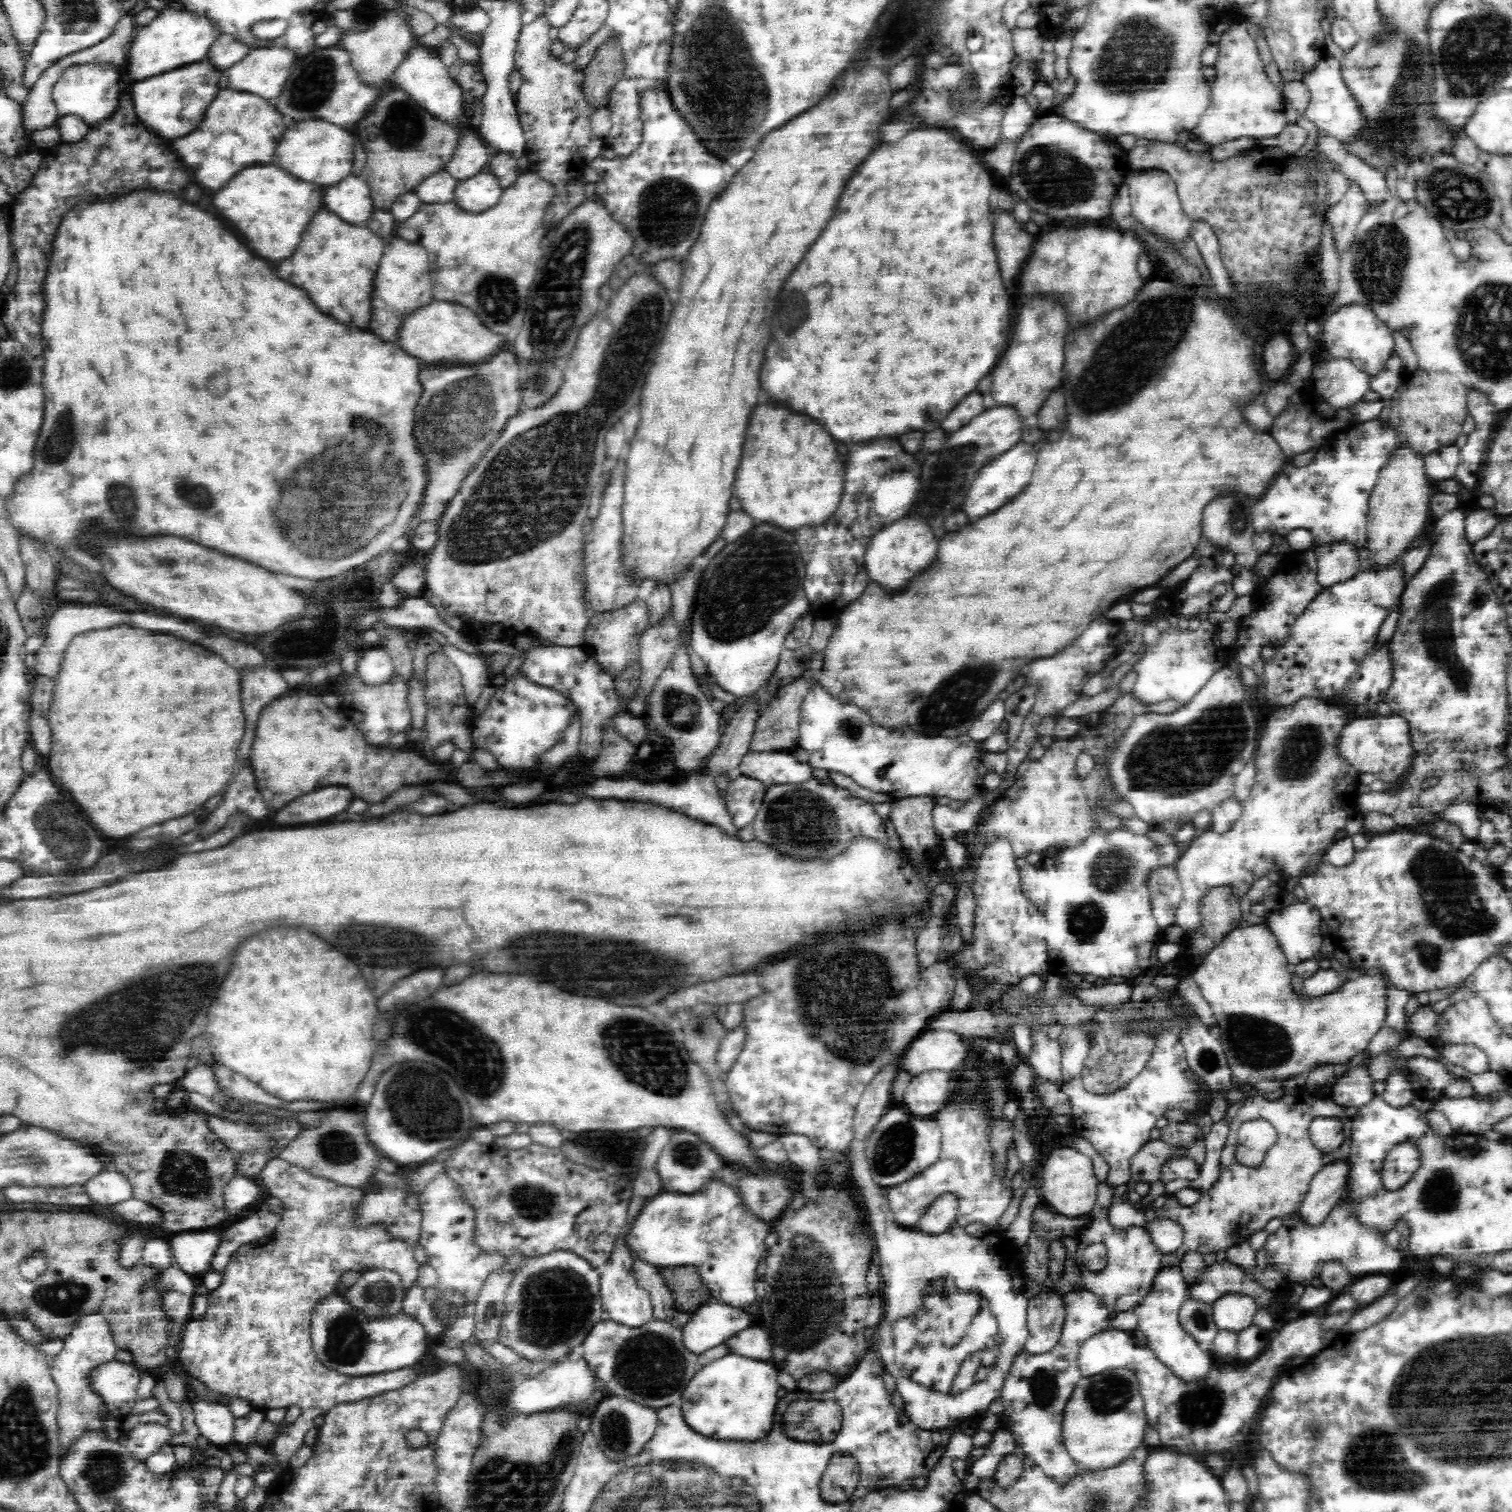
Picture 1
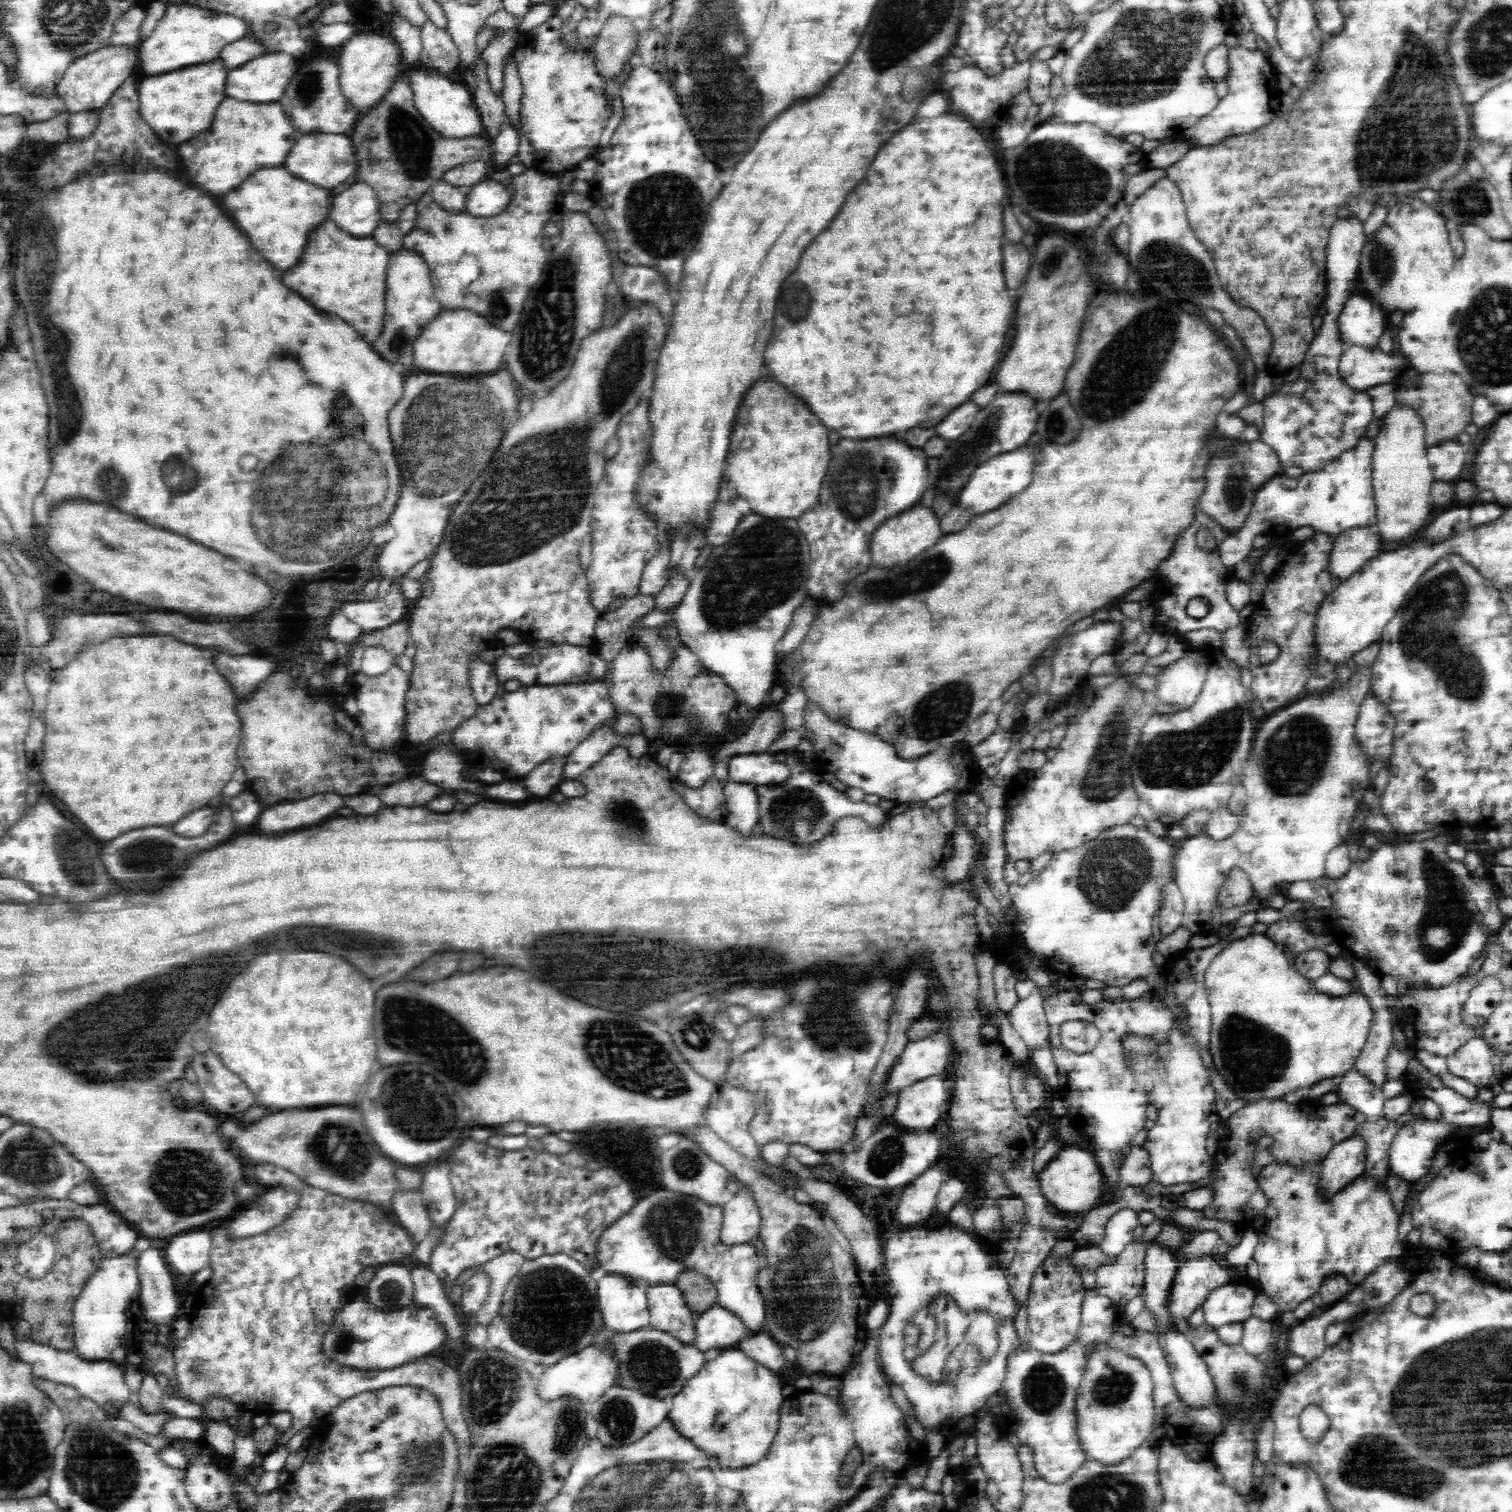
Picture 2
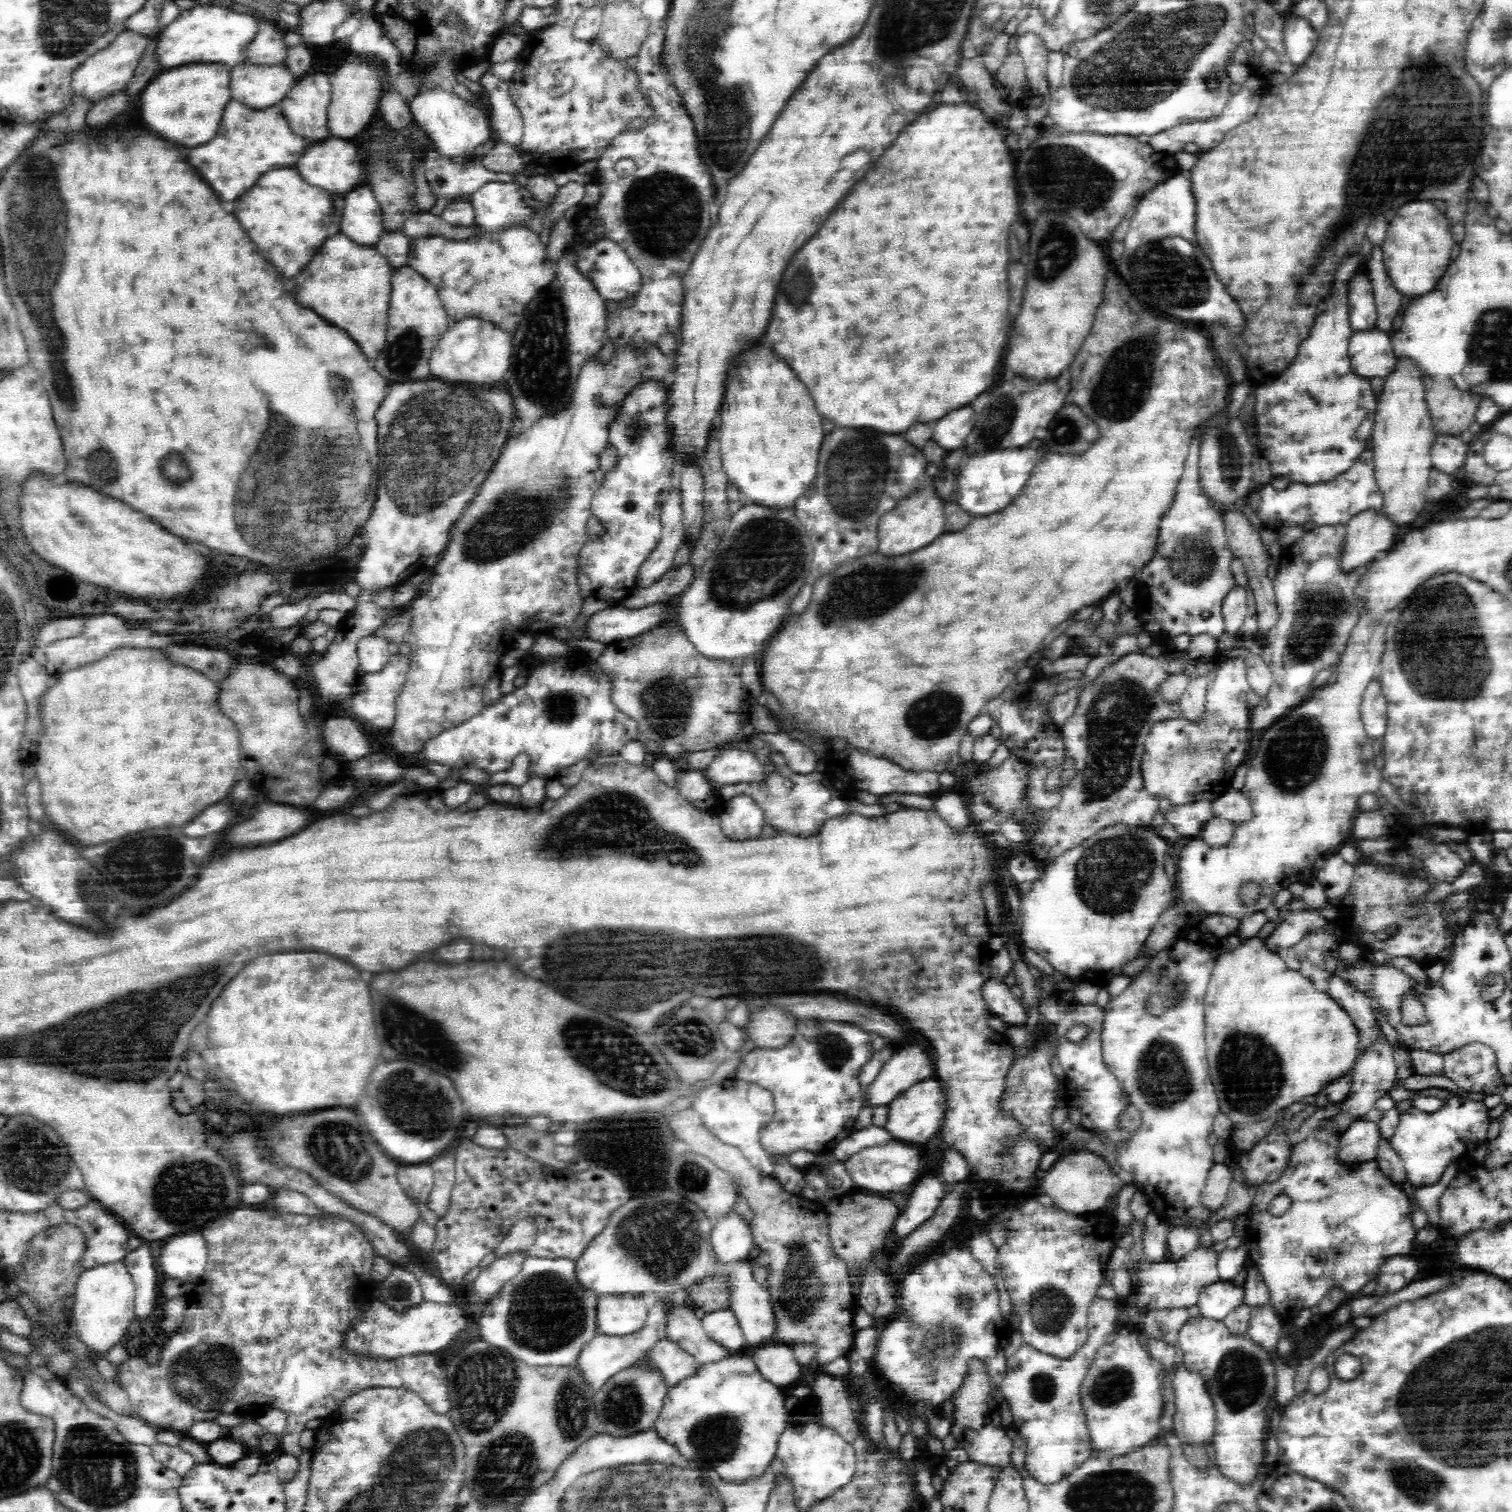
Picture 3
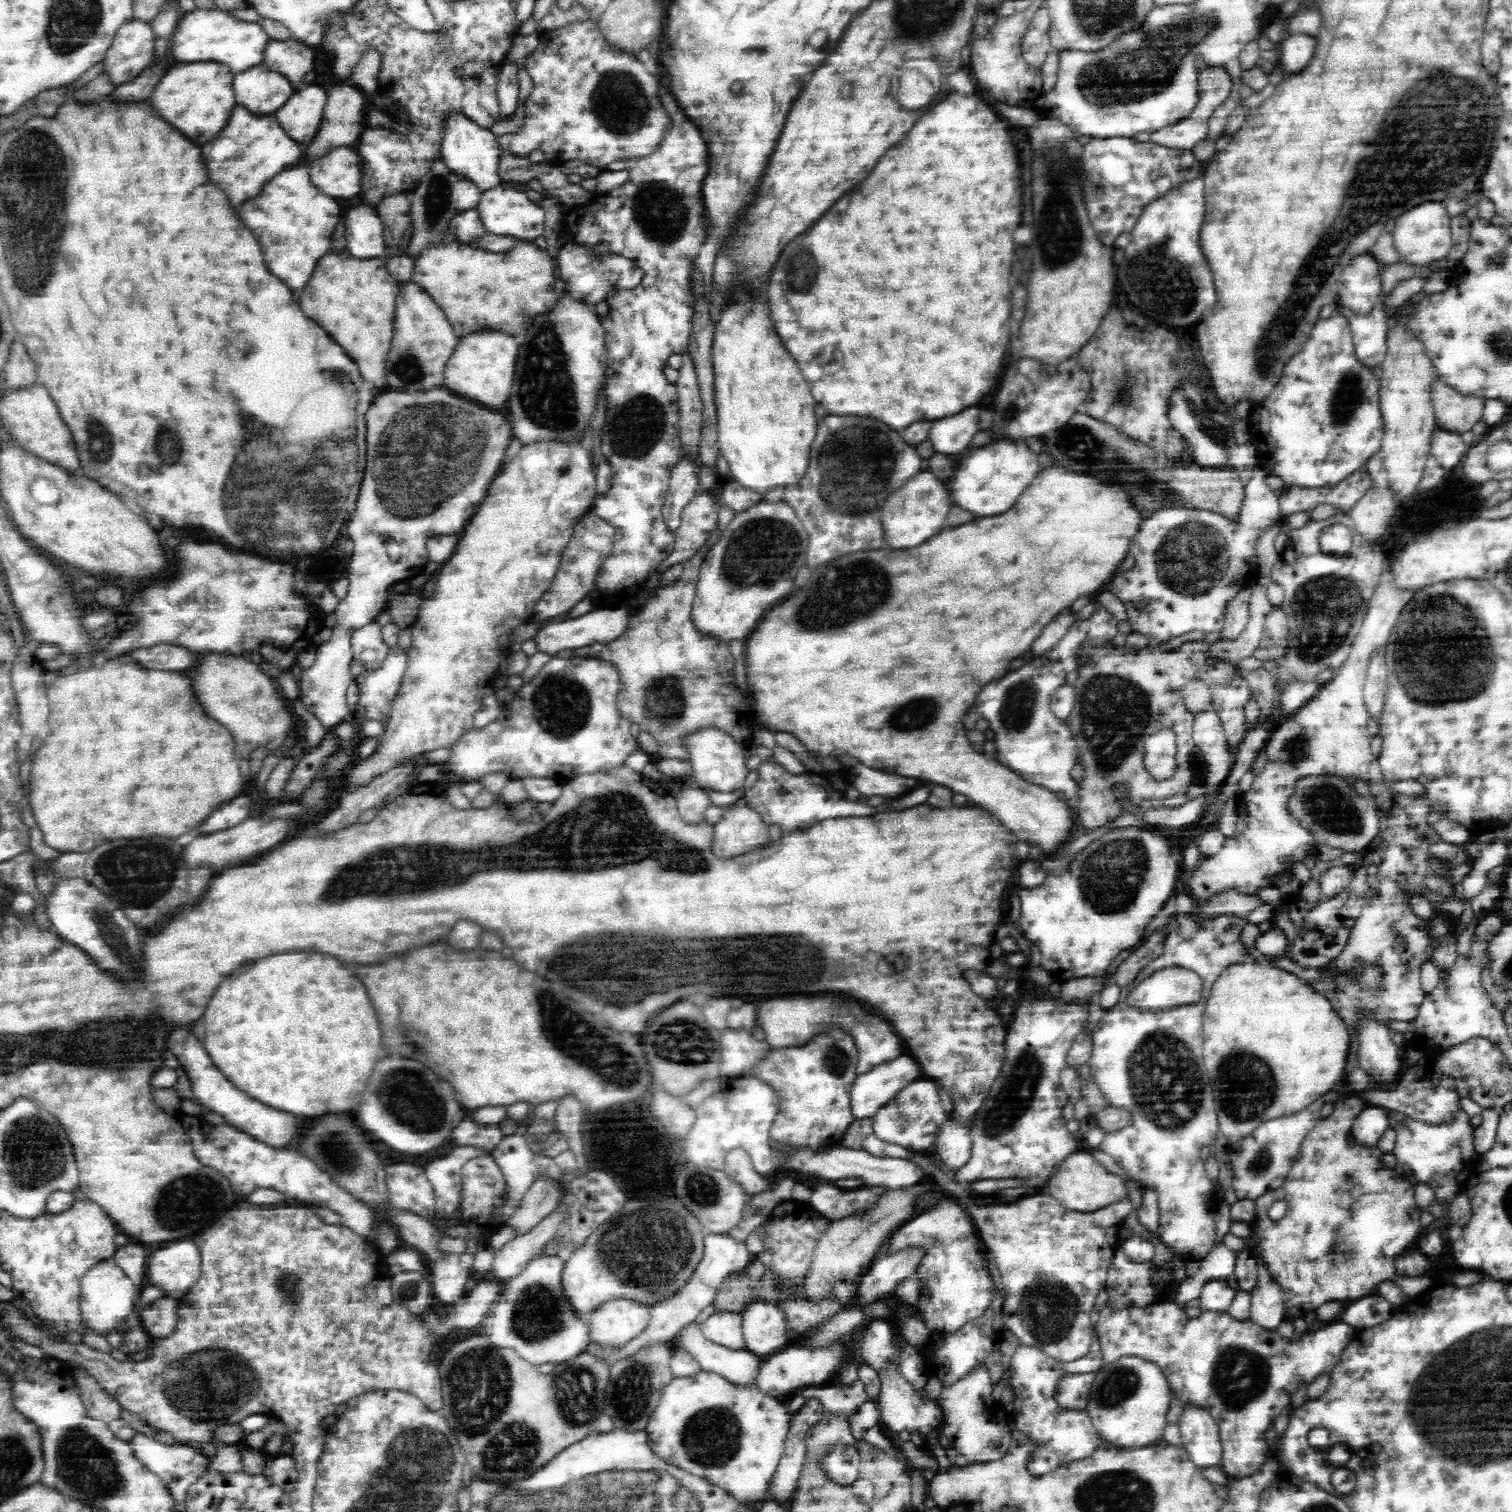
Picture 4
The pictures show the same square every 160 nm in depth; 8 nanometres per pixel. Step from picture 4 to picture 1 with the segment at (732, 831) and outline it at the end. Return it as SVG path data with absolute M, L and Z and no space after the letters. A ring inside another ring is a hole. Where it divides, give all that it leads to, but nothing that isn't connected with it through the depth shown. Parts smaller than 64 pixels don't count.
M733 775L723 796L735 830L751 825L765 793L766 787L762 782L742 775Z

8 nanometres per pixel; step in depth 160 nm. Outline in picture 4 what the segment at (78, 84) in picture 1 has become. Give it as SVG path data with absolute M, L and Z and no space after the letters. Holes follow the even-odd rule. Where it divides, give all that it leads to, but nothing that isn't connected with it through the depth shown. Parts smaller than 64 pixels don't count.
M133 18L114 35L113 43L102 60L104 74L115 86L130 82L153 62L154 46L151 23Z

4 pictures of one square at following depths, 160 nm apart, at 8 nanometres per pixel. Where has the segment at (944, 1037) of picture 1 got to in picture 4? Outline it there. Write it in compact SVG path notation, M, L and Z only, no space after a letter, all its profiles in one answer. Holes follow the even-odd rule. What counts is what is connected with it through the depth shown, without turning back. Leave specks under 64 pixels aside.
M898 1056L858 1075L850 1092L853 1119L872 1118L900 1090L920 1078L921 1068L914 1056Z

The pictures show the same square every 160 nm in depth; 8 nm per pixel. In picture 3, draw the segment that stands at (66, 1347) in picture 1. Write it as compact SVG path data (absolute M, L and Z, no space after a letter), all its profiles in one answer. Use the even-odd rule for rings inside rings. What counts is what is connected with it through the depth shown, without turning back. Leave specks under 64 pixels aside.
M121 1261L104 1264L83 1272L76 1280L72 1325L78 1338L91 1352L106 1352L120 1343L124 1331L135 1320L135 1289L130 1274Z

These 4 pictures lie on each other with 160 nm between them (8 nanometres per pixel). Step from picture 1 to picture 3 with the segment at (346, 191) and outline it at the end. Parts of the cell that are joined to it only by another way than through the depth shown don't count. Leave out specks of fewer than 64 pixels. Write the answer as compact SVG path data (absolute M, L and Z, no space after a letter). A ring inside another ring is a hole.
M364 183L362 188L346 193L340 230L359 245L376 248L381 234L384 233L383 216L368 184Z

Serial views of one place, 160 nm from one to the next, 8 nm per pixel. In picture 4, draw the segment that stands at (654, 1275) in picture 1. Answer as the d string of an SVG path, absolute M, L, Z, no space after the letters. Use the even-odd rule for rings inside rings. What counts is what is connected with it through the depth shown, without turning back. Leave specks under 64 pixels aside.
M689 1324L680 1330L677 1346L686 1349L698 1362L701 1371L712 1372L724 1377L732 1385L757 1384L763 1358L746 1350L732 1350L706 1339L698 1324Z

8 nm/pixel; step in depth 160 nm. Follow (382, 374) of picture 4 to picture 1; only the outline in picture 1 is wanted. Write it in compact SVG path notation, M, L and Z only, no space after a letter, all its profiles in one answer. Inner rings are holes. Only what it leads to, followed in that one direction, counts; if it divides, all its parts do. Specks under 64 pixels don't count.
M317 212L292 258L278 264L278 278L308 292L312 304L342 324L368 328L370 292L386 241L367 226L346 223L333 212Z

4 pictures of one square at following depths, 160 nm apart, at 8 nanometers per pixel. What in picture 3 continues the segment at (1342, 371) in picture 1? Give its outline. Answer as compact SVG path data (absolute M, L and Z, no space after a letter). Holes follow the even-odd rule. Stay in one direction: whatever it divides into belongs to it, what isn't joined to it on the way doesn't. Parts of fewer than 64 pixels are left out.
M1376 323L1370 330L1354 331L1349 341L1349 357L1356 375L1364 379L1385 378L1394 370L1397 356L1394 354L1392 333L1386 333Z

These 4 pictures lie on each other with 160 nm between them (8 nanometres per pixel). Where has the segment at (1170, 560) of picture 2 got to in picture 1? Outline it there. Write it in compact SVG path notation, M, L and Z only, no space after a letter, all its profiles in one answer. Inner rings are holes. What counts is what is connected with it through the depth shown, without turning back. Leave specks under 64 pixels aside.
M1201 535L1197 546L1193 550L1192 556L1198 559L1198 565L1194 568L1190 576L1180 584L1182 588L1178 588L1178 592L1174 594L1174 600L1172 600L1172 604L1170 604L1170 606L1172 606L1172 608L1170 608L1170 612L1173 612L1175 616L1178 614L1178 616L1176 616L1176 620L1180 618L1182 622L1186 622L1186 620L1189 621L1194 618L1200 618L1200 616L1207 615L1212 611L1228 612L1236 600L1236 595L1234 595L1234 591L1231 588L1235 574L1230 571L1223 570L1224 555L1222 554L1222 551L1219 550L1214 543L1207 542ZM1219 582L1222 582L1222 584L1225 584L1227 587L1220 598L1212 595L1212 591L1210 591Z

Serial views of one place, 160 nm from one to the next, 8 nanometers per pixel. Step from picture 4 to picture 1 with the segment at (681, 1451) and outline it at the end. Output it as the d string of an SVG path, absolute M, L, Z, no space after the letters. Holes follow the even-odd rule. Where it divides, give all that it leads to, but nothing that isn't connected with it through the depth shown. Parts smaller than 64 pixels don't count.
M728 1354L718 1360L710 1361L710 1364L701 1368L683 1390L680 1405L682 1416L686 1424L694 1432L702 1433L702 1436L713 1437L721 1441L757 1441L767 1437L773 1425L773 1418L778 1413L779 1401L776 1392L780 1388L778 1383L778 1370L774 1364L758 1362L750 1357L739 1354Z

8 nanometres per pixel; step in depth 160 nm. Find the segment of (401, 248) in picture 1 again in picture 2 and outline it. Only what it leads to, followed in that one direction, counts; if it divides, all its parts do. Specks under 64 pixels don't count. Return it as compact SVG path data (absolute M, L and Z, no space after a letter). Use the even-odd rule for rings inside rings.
M400 249L390 253L386 276L386 300L385 317L382 335L372 346L391 365L404 374L408 374L416 368L414 362L415 339L426 329L426 325L439 315L444 308L435 298L431 274L419 253L410 249Z

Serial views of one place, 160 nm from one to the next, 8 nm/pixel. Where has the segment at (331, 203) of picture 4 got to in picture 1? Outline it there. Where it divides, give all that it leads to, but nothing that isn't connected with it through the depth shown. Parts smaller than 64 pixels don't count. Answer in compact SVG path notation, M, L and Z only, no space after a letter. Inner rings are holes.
M252 166L236 174L214 196L214 208L238 230L254 254L268 260L284 260L294 254L306 224L322 206L322 192L316 184L294 180L278 166Z

